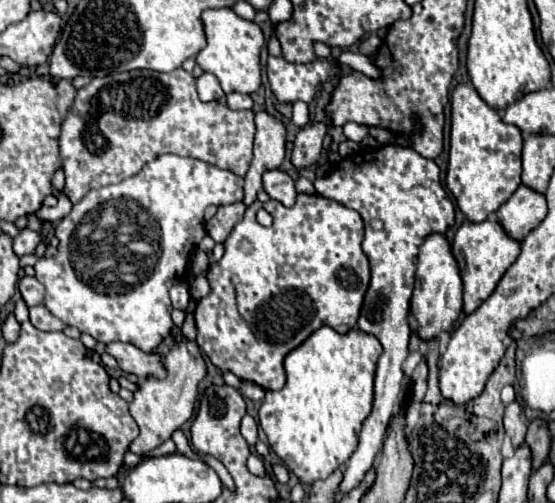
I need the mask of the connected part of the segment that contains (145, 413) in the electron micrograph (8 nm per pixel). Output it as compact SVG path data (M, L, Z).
M184 338L168 352L164 364L168 368L168 376L164 380L148 378L140 382L140 388L138 392L134 392L134 400L130 402L130 414L140 428L138 438L130 444L130 452L138 456L158 448L162 442L166 442L172 436L176 428L180 428L194 414L198 382L206 376L206 364L202 352L194 342L186 342Z

